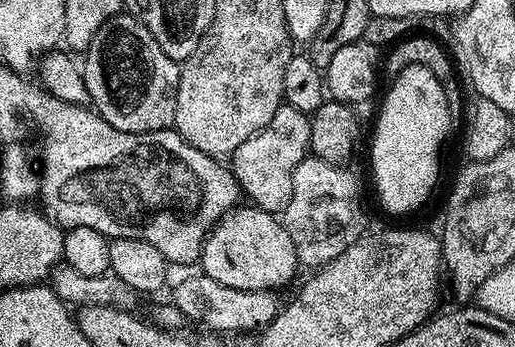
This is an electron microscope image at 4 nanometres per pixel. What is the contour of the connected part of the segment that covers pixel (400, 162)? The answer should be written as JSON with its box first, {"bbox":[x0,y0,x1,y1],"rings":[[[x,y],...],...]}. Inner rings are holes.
{"bbox":[369,65,453,215],"rings":[[[407,65],[403,73],[392,76],[390,83],[393,84],[381,103],[381,112],[373,127],[373,148],[369,151],[369,159],[373,162],[373,183],[382,205],[393,215],[405,215],[423,206],[437,183],[437,174],[441,171],[441,146],[449,135],[453,115],[449,112],[452,110],[447,93],[443,93],[443,85],[439,85],[439,77],[435,77],[431,69],[423,65]]]}

